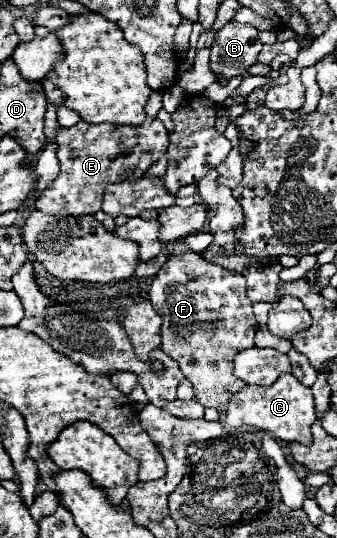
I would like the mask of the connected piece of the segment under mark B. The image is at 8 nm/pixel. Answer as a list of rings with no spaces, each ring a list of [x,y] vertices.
[[[226,24],[216,32],[210,54],[210,70],[222,80],[244,74],[252,64],[256,64],[262,42],[258,40],[258,30],[250,24]]]

